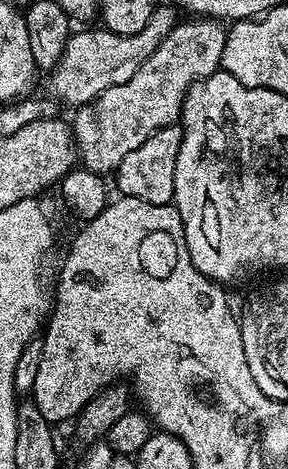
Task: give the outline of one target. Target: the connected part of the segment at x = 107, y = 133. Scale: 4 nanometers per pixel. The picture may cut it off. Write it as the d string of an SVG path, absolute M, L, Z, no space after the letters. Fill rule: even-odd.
M191 18L188 24L176 23L175 29L153 50L151 57L121 86L109 86L105 94L82 105L73 119L77 160L90 172L114 173L132 150L145 138L176 123L183 111L183 100L196 80L220 71L227 28L215 18Z

